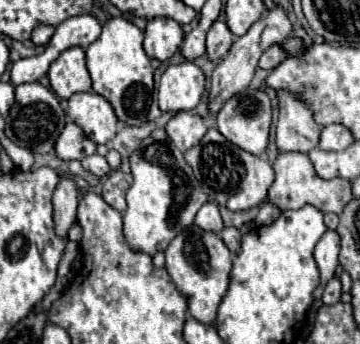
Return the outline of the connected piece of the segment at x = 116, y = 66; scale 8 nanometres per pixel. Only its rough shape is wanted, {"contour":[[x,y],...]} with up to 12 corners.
{"contour":[[111,17],[87,47],[93,91],[125,125],[147,121],[143,31]]}

